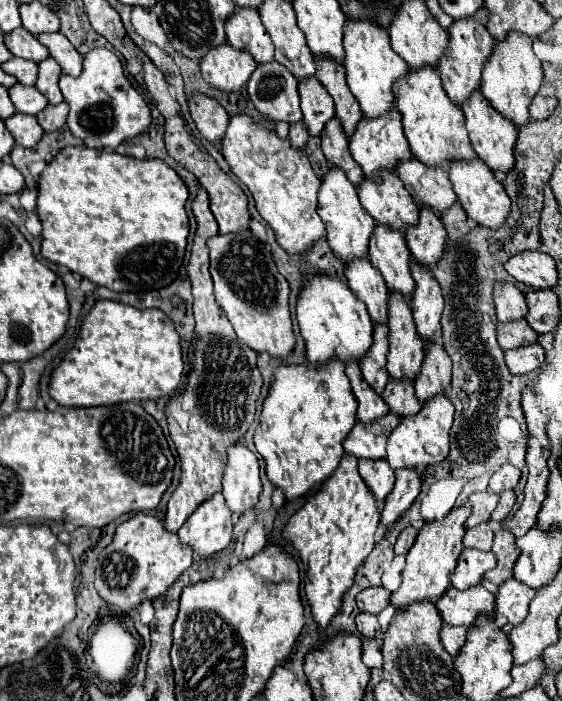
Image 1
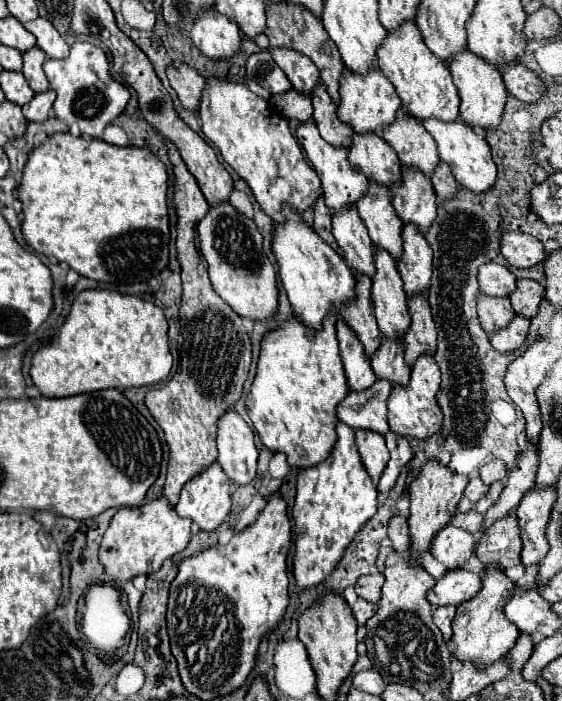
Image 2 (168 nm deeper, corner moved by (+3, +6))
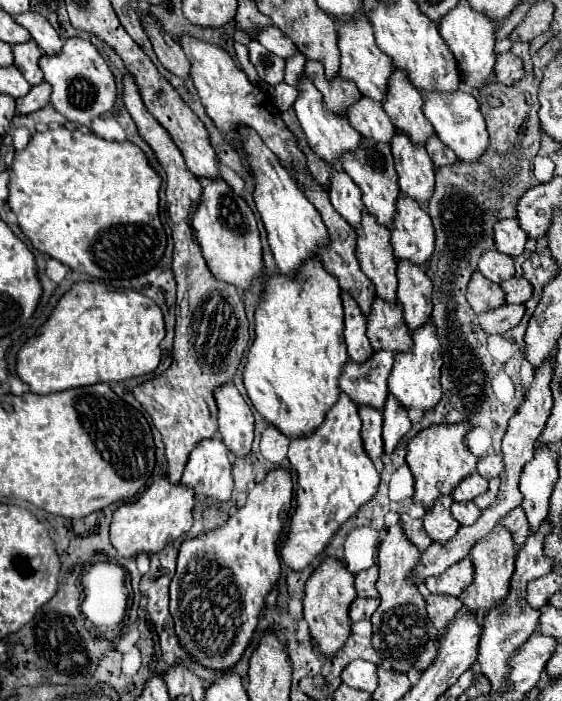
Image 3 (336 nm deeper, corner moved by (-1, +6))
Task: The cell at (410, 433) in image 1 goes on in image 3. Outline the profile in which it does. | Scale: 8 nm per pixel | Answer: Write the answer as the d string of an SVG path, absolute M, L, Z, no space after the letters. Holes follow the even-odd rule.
M428 322L426 326L418 328L412 334L414 346L406 354L396 354L394 356L394 368L388 378L388 392L396 398L396 402L406 408L406 410L422 410L424 414L432 410L442 398L442 388L440 388L440 366L442 366L442 356L440 356L440 342L436 338L434 324Z

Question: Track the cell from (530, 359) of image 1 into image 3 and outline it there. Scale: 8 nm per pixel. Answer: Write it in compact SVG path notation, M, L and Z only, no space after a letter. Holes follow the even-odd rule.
M504 304L496 310L490 310L486 314L478 316L478 322L482 326L482 330L486 334L500 334L504 336L506 332L510 332L512 328L516 328L520 324L520 320L526 314L526 306L524 304Z

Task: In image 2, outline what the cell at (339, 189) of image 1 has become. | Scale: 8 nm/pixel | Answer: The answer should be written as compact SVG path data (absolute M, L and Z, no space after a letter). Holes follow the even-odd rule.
M310 118L306 122L302 122L298 128L296 128L296 136L298 136L298 142L302 144L308 160L312 162L316 174L320 176L320 182L322 182L322 192L324 192L324 198L326 198L326 206L330 212L338 212L342 210L342 206L346 204L352 204L356 202L360 196L366 194L366 188L368 188L368 178L364 174L360 174L360 170L356 170L350 162L348 162L348 148L344 146L332 146L328 144L318 128L316 128L316 122Z

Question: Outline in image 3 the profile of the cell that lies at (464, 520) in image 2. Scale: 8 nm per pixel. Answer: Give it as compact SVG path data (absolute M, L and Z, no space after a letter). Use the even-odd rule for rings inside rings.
M452 502L452 516L462 524L462 526L470 526L478 520L480 510L474 502Z

